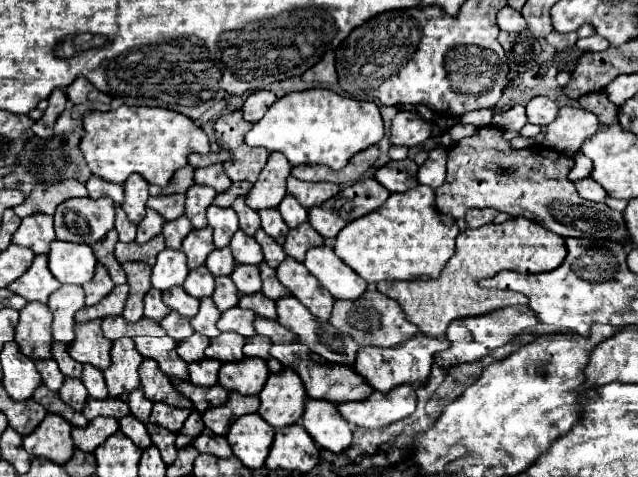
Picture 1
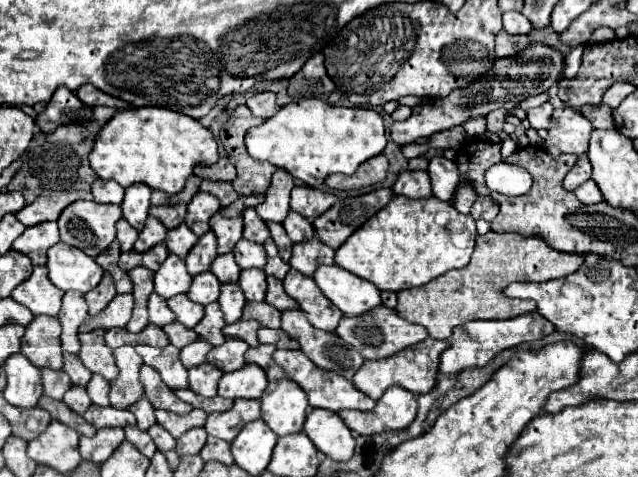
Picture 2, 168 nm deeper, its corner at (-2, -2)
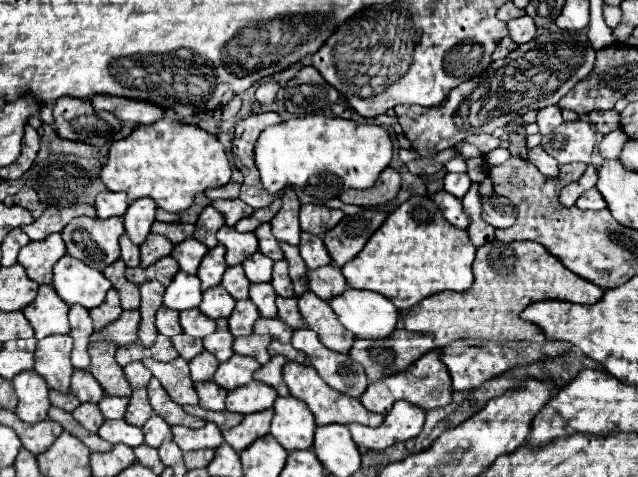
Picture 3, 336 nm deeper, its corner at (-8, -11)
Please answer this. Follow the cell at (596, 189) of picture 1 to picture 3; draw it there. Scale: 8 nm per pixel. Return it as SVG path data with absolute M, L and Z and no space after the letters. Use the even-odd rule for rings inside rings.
M591 188L591 190L587 190L587 192L583 192L579 196L575 206L583 208L583 210L603 210L605 208L605 200L603 200L603 196L601 196L601 192L597 188Z

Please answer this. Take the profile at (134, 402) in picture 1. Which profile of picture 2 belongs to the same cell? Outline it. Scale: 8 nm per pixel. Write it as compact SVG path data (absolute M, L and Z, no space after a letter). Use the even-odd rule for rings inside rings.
M143 397L143 399L139 399L133 407L129 407L129 411L137 417L137 427L141 429L141 431L147 431L151 425L155 425L157 421L155 421L155 409L153 409L153 405Z

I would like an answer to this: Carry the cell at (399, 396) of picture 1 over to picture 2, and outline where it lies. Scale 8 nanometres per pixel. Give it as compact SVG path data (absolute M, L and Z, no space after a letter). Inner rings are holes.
M389 387L377 401L373 411L341 411L339 417L345 425L359 435L375 435L383 431L397 431L411 425L417 415L417 399L411 391L401 387Z

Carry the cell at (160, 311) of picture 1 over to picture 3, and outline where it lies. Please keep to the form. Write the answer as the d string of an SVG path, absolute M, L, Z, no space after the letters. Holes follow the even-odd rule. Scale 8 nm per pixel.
M161 306L157 310L157 330L159 330L159 334L165 334L165 336L181 334L183 330L181 330L181 324L179 324L179 312Z

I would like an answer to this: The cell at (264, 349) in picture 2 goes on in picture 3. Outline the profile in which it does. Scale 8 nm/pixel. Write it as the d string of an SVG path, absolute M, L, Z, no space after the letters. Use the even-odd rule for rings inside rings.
M271 356L271 360L269 360L267 364L263 364L263 366L259 368L259 372L255 372L253 378L259 380L259 382L269 384L269 386L273 386L273 388L277 388L277 386L283 382L283 378L281 378L281 368L283 368L285 362L287 362L285 356Z

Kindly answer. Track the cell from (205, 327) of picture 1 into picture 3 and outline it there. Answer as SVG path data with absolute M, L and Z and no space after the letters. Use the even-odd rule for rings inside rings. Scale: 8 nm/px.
M217 320L217 330L213 334L209 334L207 338L203 338L203 346L205 350L209 350L211 354L215 354L215 358L219 362L225 362L233 356L233 336L229 332L229 326L227 326L227 320Z

